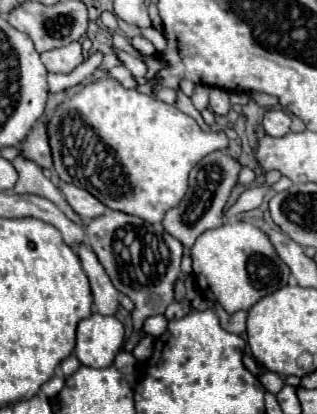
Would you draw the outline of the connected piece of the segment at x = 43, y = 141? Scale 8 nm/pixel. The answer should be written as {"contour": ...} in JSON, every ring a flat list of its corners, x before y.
{"contour":[[38,120,20,146,20,156,36,162,40,168,52,168,52,154,46,136,46,120]]}

